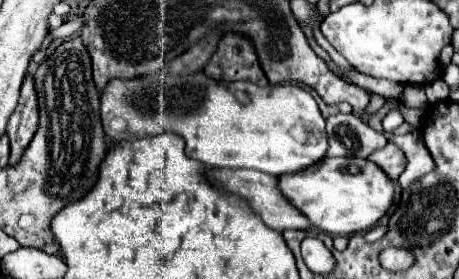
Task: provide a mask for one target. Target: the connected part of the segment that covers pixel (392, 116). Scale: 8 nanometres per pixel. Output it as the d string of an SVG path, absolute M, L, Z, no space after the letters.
M396 110L388 112L388 114L384 116L384 120L382 120L382 124L384 124L384 130L386 130L386 132L392 132L392 130L394 130L394 128L398 128L402 122L404 122L404 118L402 118L402 116L400 116L400 112L396 112Z

